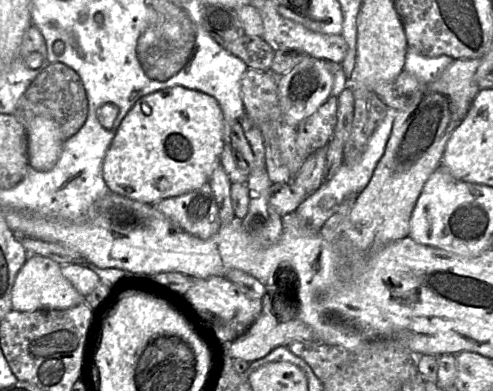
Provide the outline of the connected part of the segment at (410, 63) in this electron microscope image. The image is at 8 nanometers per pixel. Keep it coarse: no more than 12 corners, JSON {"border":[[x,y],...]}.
{"border":[[407,46],[404,70],[423,83],[439,77],[454,59],[422,56]]}

